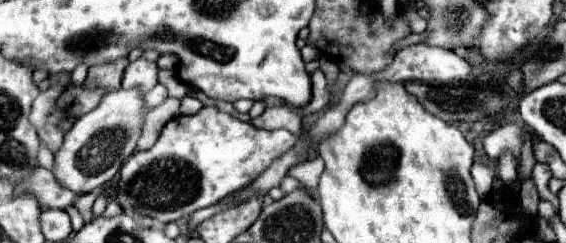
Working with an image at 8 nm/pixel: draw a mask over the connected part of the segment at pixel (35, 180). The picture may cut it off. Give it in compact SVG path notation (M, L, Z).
M36 167L28 177L24 177L16 185L16 193L34 193L40 207L46 207L46 209L64 209L72 205L74 199L78 197L68 189L60 187L54 175L44 167Z

